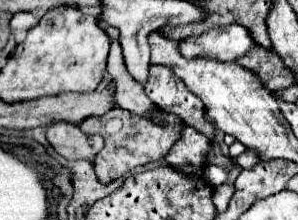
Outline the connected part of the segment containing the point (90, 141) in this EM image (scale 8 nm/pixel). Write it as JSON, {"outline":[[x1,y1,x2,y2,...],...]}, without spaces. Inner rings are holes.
{"outline":[[51,123,47,127,47,141,69,161,85,159,93,163,95,155,103,149,103,139,99,135,85,135,77,125,69,123]]}

